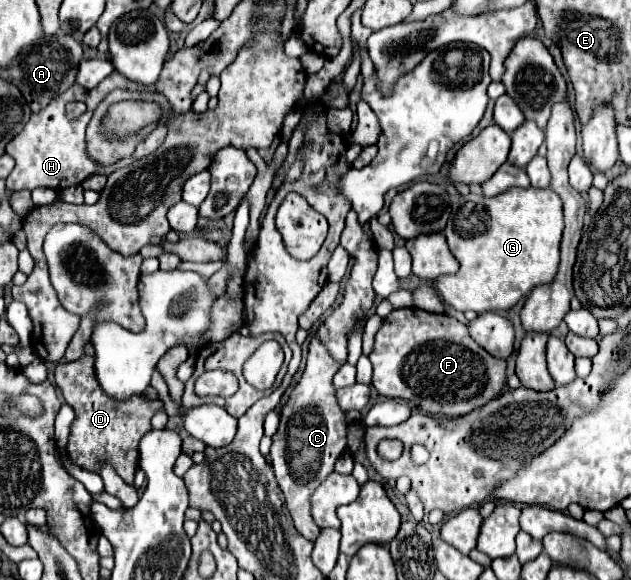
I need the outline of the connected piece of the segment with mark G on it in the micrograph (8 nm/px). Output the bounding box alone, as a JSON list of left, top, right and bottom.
[434,189,562,311]

